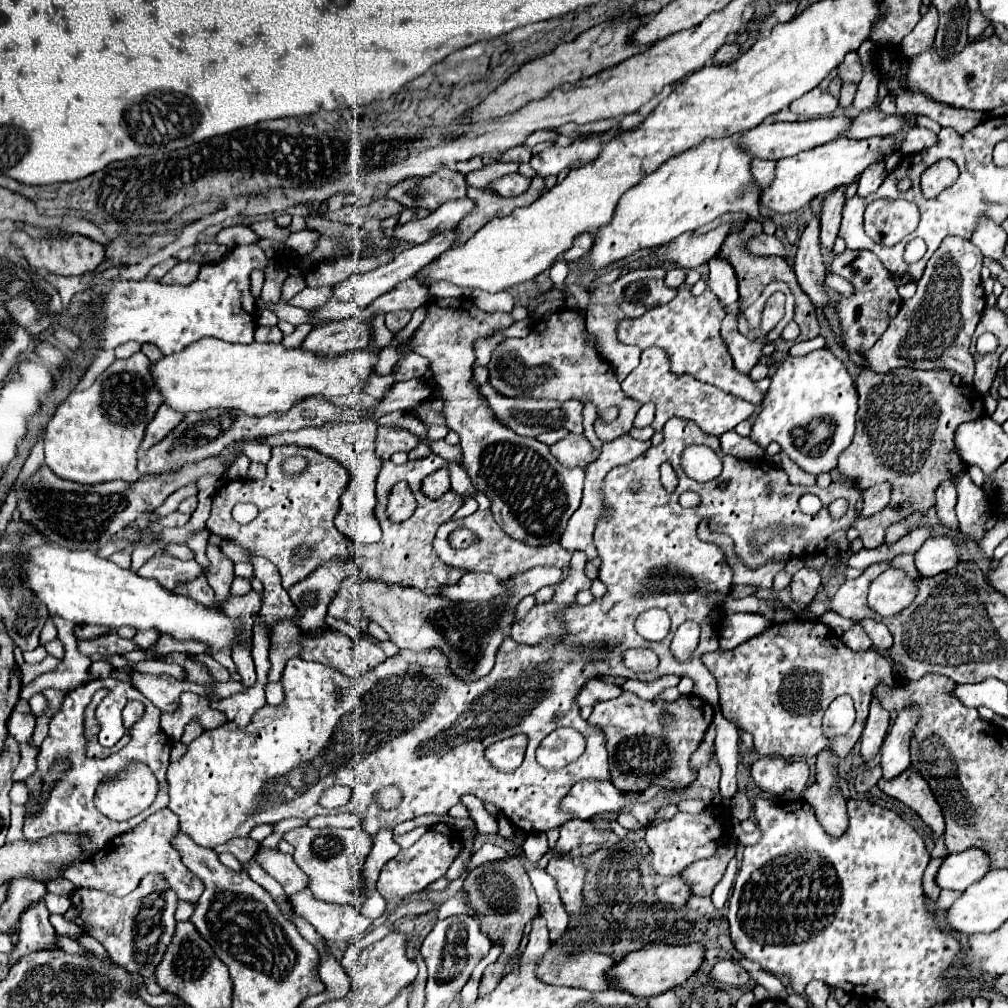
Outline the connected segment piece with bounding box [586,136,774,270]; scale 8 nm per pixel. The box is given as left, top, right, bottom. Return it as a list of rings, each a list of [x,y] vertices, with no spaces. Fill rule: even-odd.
[[[736,136],[704,140],[696,148],[670,158],[620,198],[610,224],[596,232],[586,270],[602,270],[638,250],[668,244],[680,234],[694,232],[726,212],[746,212],[758,220],[764,230],[772,230],[774,220],[764,218],[758,210],[758,190],[750,174],[750,160],[752,156],[738,148]]]

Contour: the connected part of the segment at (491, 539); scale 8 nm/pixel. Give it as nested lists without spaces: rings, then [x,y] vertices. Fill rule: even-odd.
[[[490,510],[474,512],[472,516],[468,516],[464,520],[448,520],[444,526],[438,528],[432,545],[441,560],[449,566],[464,570],[474,570],[474,572],[489,572],[494,574],[494,576],[498,576],[498,578],[502,578],[502,580],[510,578],[512,574],[522,573],[522,570],[534,568],[538,564],[556,566],[556,568],[564,568],[568,564],[568,552],[562,550],[562,546],[558,542],[552,544],[552,546],[544,546],[544,548],[530,548],[524,542],[508,538],[502,532],[502,528],[496,524],[496,520],[494,520]],[[456,528],[472,530],[478,541],[465,549],[456,550],[452,548],[449,543],[449,535]]]

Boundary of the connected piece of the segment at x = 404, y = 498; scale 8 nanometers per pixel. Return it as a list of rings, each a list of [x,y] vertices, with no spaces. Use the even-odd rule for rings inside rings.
[[[400,482],[392,488],[390,492],[390,502],[388,502],[388,516],[392,522],[404,522],[412,516],[416,508],[416,500],[408,488],[406,482]]]

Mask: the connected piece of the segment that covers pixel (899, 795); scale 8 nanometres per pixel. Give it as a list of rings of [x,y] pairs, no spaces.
[[[908,768],[906,772],[902,772],[892,782],[880,780],[878,788],[884,794],[888,794],[888,796],[900,800],[900,802],[904,802],[914,812],[918,812],[918,816],[924,820],[924,824],[936,836],[944,834],[944,816],[942,816],[942,810],[940,810],[938,802],[934,800],[930,786],[926,784],[926,780],[914,768]]]

